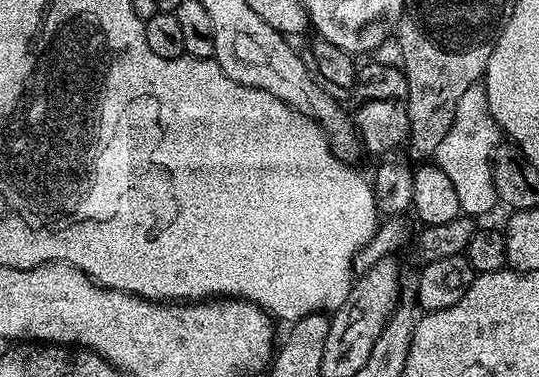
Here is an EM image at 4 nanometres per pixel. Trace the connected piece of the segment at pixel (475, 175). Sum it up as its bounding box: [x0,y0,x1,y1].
[436,97,498,217]

